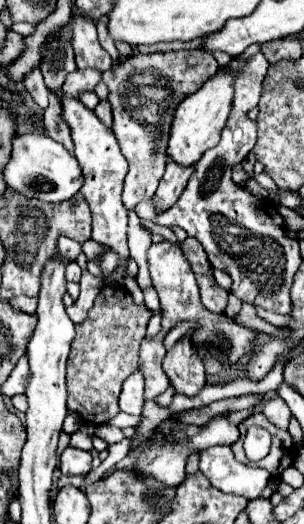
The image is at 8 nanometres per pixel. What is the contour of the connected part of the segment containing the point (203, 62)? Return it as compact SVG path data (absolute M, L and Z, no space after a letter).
M200 50L178 52L154 52L122 56L116 66L106 70L104 84L108 86L108 102L112 106L112 132L116 134L122 154L126 156L130 170L124 180L122 202L126 210L134 210L140 200L150 200L158 188L168 162L166 144L170 138L170 126L178 104L196 92L210 76L218 72L218 62Z

